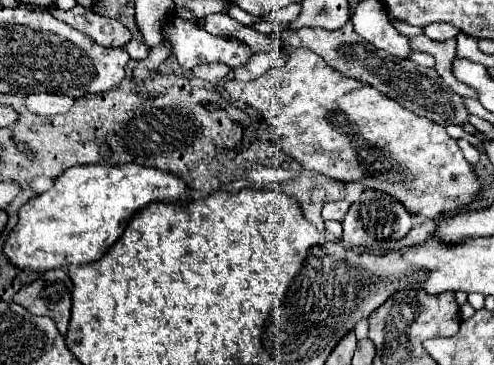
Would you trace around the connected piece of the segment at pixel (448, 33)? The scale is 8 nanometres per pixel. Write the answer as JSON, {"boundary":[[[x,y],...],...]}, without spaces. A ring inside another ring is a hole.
{"boundary":[[[433,22],[429,26],[423,28],[423,34],[429,36],[431,40],[447,40],[447,38],[453,38],[459,34],[457,28],[449,26],[449,24],[441,24],[441,22]]]}

